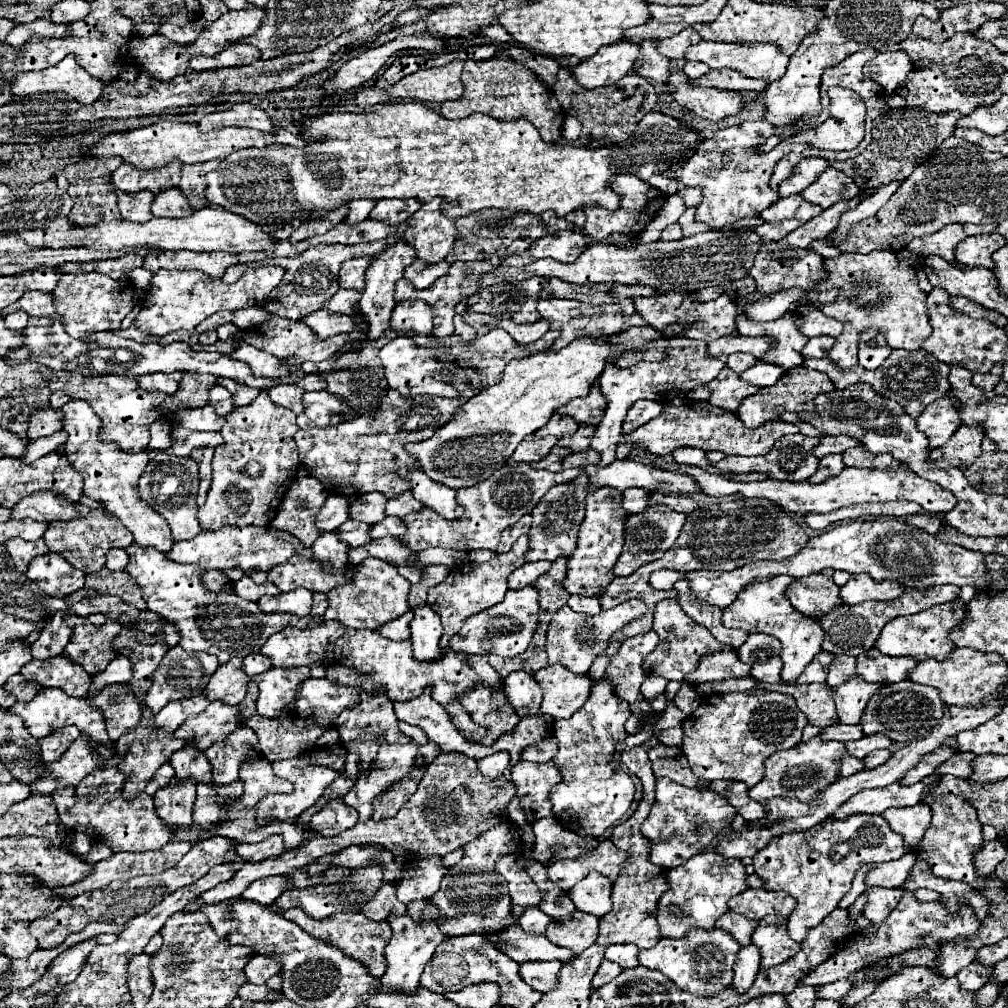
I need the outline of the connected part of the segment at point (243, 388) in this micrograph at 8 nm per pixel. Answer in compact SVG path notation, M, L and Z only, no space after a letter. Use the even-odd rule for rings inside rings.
M220 378L220 384L226 386L232 392L234 404L238 404L238 406L246 406L246 404L250 404L258 396L258 390L256 388L246 386L246 384L240 384L240 382L232 380L232 378Z

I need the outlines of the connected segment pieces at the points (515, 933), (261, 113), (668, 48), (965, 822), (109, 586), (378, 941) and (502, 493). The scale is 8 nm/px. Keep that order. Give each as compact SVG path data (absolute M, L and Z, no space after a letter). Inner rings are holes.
M512 924L512 926L504 928L504 932L508 932L508 948L504 948L502 952L508 954L518 964L530 962L530 960L568 962L574 956L572 952L568 952L568 948L560 948L560 946L552 944L542 934L538 936L538 934L532 934L532 932L524 932L520 928L520 924Z
M240 102L240 104L234 104L230 110L212 112L200 120L200 130L204 130L204 132L222 128L222 126L246 126L246 128L270 132L272 118L266 114L266 110L262 110L250 102Z
M689 26L682 30L680 34L673 36L673 38L660 40L658 42L658 52L668 56L670 60L682 60L688 47L692 46L692 44L698 44L698 42L700 42L698 32Z
M932 788L926 790L922 802L926 802L932 808L932 824L924 834L920 848L916 848L916 856L926 860L932 866L932 872L936 876L962 880L970 884L972 888L980 890L982 886L986 886L988 876L980 876L974 866L974 856L982 848L982 842L984 842L980 834L982 824L976 818L976 810L970 804L964 804L964 800L958 796L944 796L944 800L928 800L930 790Z
M104 568L98 574L88 574L84 586L86 588L94 588L100 594L118 596L126 604L136 606L138 610L146 610L146 602L142 600L140 586L132 580L132 576L126 570L124 572L112 572L112 570Z
M294 906L294 908L288 908L288 910L278 910L278 914L286 920L292 920L296 922L300 928L304 928L304 932L316 936L316 938L322 938L322 940L328 940L330 944L336 944L340 950L344 950L348 956L352 956L354 960L360 960L370 972L372 976L382 976L386 972L386 958L384 958L384 946L388 944L390 940L390 926L386 920L370 920L362 914L362 918L358 918L356 914L348 914L348 912L338 912L334 916L328 916L324 920L316 920L312 916L308 916L302 908Z
M512 462L492 474L486 482L474 484L470 488L458 490L458 500L464 506L462 520L444 520L436 516L432 508L424 508L420 514L406 516L404 522L408 532L400 536L408 546L416 552L426 548L452 548L452 550L496 550L500 542L500 534L506 526L518 522L524 514L530 514L532 508L540 502L540 498L556 484L568 482L576 478L576 470L562 470L562 472L548 472L548 470L534 470L530 464Z

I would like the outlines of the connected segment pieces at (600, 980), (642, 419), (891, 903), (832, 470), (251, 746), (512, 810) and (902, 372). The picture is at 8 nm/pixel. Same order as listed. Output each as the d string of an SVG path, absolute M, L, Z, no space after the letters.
M602 960L602 964L600 964L598 972L596 972L594 980L592 980L592 986L594 986L594 988L600 988L600 986L604 986L606 982L614 980L614 978L616 978L616 976L618 976L622 970L624 970L624 968L620 968L618 964L614 964L614 962L608 962L608 960Z
M638 400L638 402L628 410L628 416L626 416L624 424L622 424L624 434L628 434L628 432L640 428L642 424L650 422L652 418L660 416L660 412L662 412L662 404L660 404L660 402L654 402L654 400Z
M872 886L866 892L866 906L862 908L862 916L876 924L880 920L884 920L888 916L888 912L892 908L896 908L896 904L900 902L900 898L906 894L904 888L882 888L882 886Z
M828 454L820 460L818 470L812 478L808 478L808 482L824 482L832 476L838 476L838 472L844 470L844 462L842 462L842 454Z
M248 726L236 728L220 744L212 744L204 754L212 764L212 780L216 784L228 784L238 780L238 766L244 756L258 756L258 738Z
M516 795L507 807L507 815L509 820L516 826L522 826L528 824L526 816L522 808L520 807L520 801L518 795Z
M892 350L892 354L872 372L866 372L862 366L850 368L850 372L842 372L842 368L836 368L836 364L830 364L828 358L806 360L804 366L826 372L836 388L848 388L848 384L868 382L868 384L872 384L872 388L878 394L882 394L882 396L886 396L890 400L896 400L914 418L920 416L922 410L928 404L932 404L934 400L946 396L948 390L950 390L950 382L948 382L950 366L940 362L940 360L936 360L932 354L928 354L924 350Z

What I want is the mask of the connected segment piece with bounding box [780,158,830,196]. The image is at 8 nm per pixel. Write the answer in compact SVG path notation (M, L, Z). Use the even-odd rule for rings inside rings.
M804 158L792 172L784 184L780 184L780 196L790 196L790 194L800 194L804 188L808 188L826 168L828 160L824 158Z

